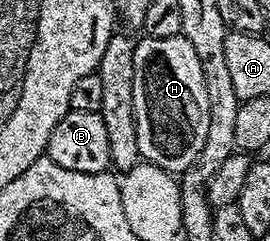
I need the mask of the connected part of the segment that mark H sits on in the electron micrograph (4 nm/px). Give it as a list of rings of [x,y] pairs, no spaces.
[[[183,35],[170,39],[141,36],[139,40],[135,42],[134,51],[134,115],[138,151],[145,162],[179,175],[192,166],[198,151],[202,151],[206,131],[210,128],[210,103],[206,103],[206,79],[202,79],[202,63]]]

